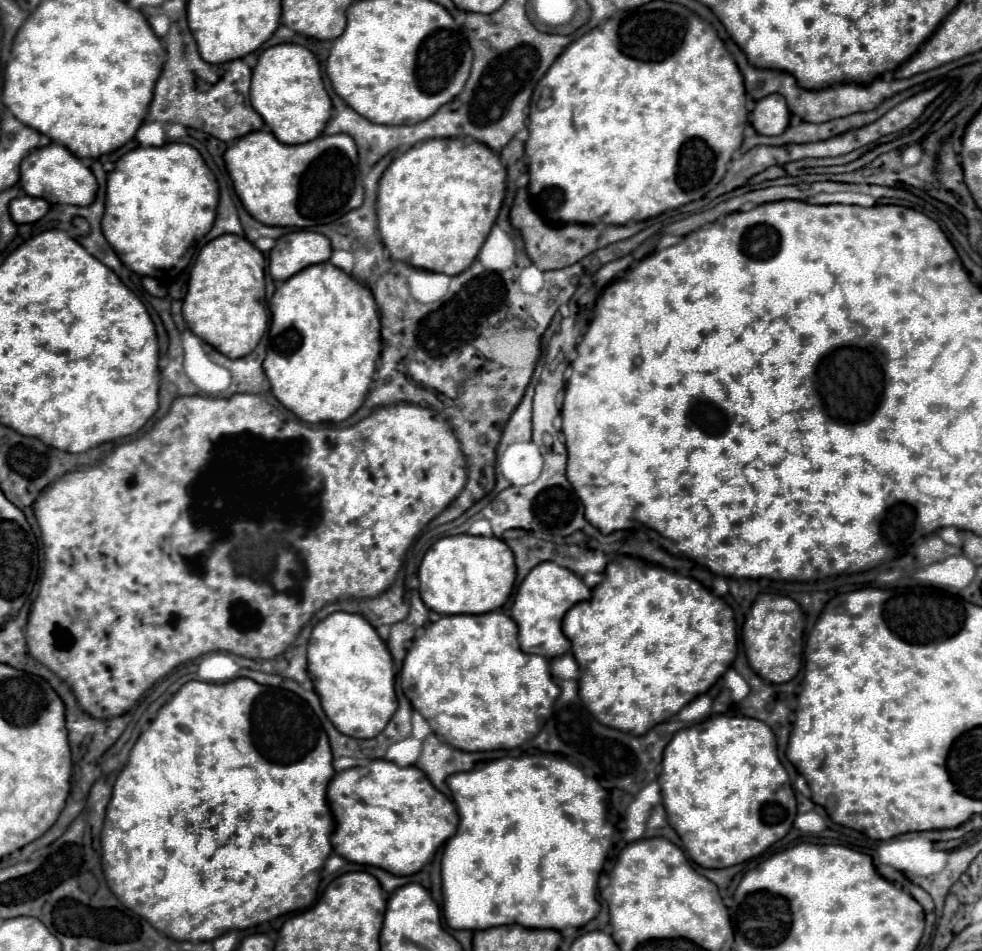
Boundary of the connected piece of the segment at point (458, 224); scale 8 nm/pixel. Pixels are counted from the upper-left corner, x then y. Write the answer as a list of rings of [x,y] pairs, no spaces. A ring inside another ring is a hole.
[[[462,138],[426,140],[394,158],[382,174],[378,186],[378,232],[384,246],[390,250],[390,258],[420,270],[448,276],[464,272],[476,260],[480,246],[496,222],[504,200],[504,182],[506,168],[502,166],[498,154],[480,142],[468,142]]]

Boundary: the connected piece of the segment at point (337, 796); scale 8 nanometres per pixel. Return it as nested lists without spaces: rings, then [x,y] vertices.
[[[372,760],[368,766],[338,772],[328,786],[328,806],[336,822],[330,838],[334,852],[396,876],[420,872],[458,826],[454,804],[430,784],[422,770],[400,768],[388,760]]]

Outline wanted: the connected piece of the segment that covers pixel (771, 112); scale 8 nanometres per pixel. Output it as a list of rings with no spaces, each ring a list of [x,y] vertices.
[[[770,94],[756,102],[752,110],[752,126],[758,134],[778,136],[786,130],[790,122],[790,112],[780,94]]]

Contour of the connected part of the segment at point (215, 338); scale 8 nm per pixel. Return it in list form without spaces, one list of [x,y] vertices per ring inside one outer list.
[[[224,234],[208,242],[190,272],[188,292],[182,304],[182,314],[188,328],[212,344],[228,358],[250,354],[268,328],[264,308],[264,266],[266,260],[258,248],[244,236]]]

